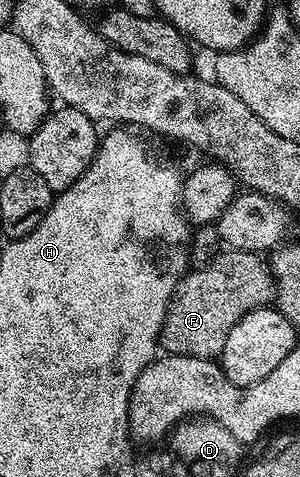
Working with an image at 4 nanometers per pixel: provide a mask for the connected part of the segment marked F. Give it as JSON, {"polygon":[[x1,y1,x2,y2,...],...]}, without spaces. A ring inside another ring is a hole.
{"polygon":[[225,250,218,254,205,268,193,268,177,283,169,303,165,321,161,327,160,347,170,356,194,356,204,360,220,357,223,346,227,346,227,334,235,330,235,322,243,319,248,312,264,308,274,299,275,285,268,263,265,264,256,252]]}

